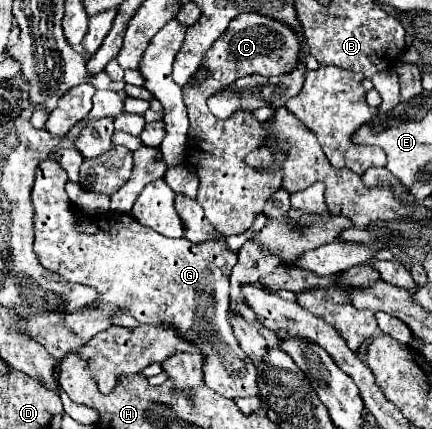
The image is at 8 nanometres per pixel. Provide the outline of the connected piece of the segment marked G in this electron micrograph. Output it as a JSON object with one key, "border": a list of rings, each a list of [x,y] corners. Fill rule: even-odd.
{"border":[[[46,158],[46,160],[42,160],[42,162],[38,164],[36,182],[34,182],[34,188],[32,188],[32,204],[34,204],[34,236],[36,236],[36,240],[34,240],[34,250],[36,250],[36,254],[40,256],[40,262],[42,262],[48,270],[54,270],[54,272],[62,274],[62,276],[64,276],[66,280],[70,280],[70,282],[78,282],[78,284],[84,284],[84,286],[94,288],[104,302],[112,302],[112,304],[118,304],[118,306],[126,308],[140,324],[150,324],[150,322],[160,322],[160,320],[174,324],[174,326],[182,332],[184,338],[188,338],[190,342],[194,342],[194,344],[198,344],[198,346],[202,348],[202,352],[204,352],[204,356],[206,356],[206,362],[204,362],[204,366],[202,366],[202,370],[204,370],[204,382],[206,382],[208,388],[212,388],[212,390],[218,392],[220,396],[226,396],[226,398],[232,398],[232,400],[234,400],[234,398],[258,394],[258,384],[256,384],[258,372],[256,372],[256,366],[254,366],[254,362],[242,352],[242,348],[238,346],[238,340],[234,338],[232,326],[230,326],[230,322],[228,322],[230,270],[232,270],[232,266],[234,266],[236,260],[238,260],[238,252],[232,252],[232,250],[228,248],[226,238],[222,236],[222,238],[218,238],[218,240],[206,240],[206,242],[202,242],[202,244],[194,244],[194,242],[186,240],[184,236],[170,240],[170,238],[166,238],[166,236],[154,232],[152,228],[146,228],[144,224],[138,224],[130,214],[120,214],[120,216],[118,216],[116,212],[98,212],[98,214],[94,214],[94,216],[84,214],[84,212],[78,210],[78,208],[72,204],[72,200],[68,198],[68,194],[66,194],[66,184],[68,184],[68,172],[60,166],[58,160]],[[80,220],[92,220],[94,224],[98,224],[98,232],[96,232],[96,234],[86,234],[86,232],[78,230]]]}

